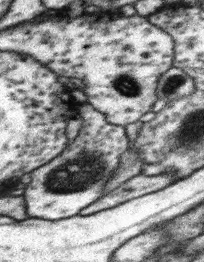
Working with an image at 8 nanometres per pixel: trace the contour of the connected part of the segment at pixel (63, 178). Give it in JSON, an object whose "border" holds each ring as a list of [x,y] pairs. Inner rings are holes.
{"border":[[[85,100],[79,116],[84,119],[83,126],[69,150],[61,158],[31,173],[32,181],[24,186],[23,197],[30,217],[59,221],[83,213],[105,195],[104,185],[113,179],[121,155],[129,150],[123,126],[111,123],[93,104]]]}

